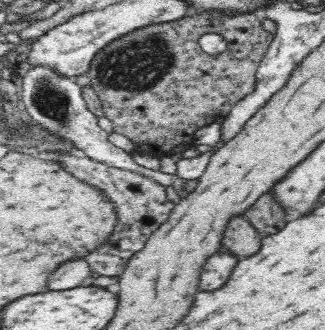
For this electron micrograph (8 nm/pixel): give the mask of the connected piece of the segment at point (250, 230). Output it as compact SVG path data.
M235 216L225 230L222 246L237 257L250 257L258 253L259 233L244 216Z

